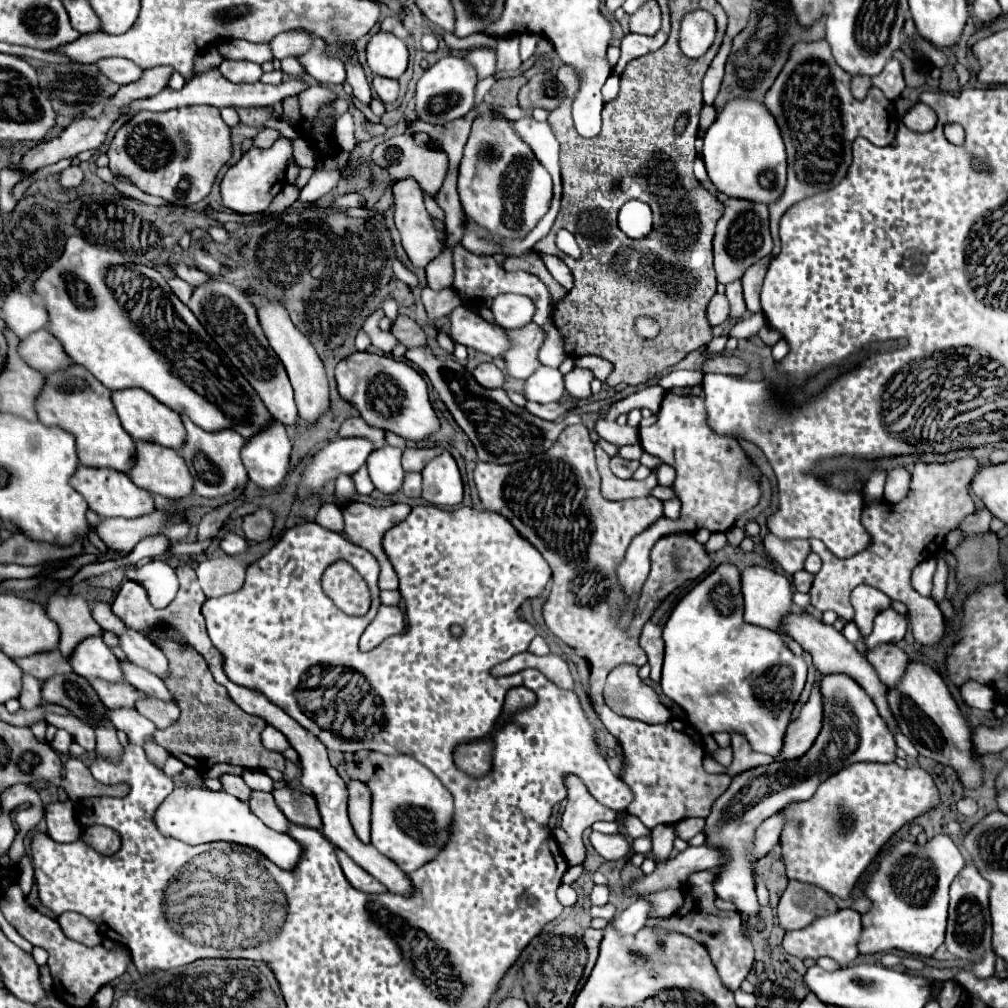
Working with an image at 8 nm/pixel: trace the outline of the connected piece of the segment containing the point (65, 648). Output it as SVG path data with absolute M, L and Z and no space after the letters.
M52 594L48 598L46 612L50 620L54 620L60 628L60 646L58 650L66 660L74 652L74 648L90 638L90 636L100 636L102 628L94 622L88 604L80 596L56 596Z

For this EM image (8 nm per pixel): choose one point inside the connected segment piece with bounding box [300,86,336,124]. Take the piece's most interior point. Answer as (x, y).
(310, 100)

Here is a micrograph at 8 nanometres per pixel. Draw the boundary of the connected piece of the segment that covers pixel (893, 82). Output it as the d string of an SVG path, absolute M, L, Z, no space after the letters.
M890 58L890 66L884 66L884 70L878 76L872 76L872 84L878 86L888 100L894 100L904 90L904 76L902 66L896 58Z

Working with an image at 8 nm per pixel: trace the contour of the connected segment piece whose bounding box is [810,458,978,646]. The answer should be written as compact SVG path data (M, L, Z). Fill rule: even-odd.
M962 458L948 464L918 462L912 474L910 492L900 504L874 502L872 506L864 506L862 522L868 534L872 534L872 542L856 556L842 560L826 550L826 546L810 540L812 550L822 558L822 568L814 576L810 590L812 606L822 612L834 610L840 618L852 620L854 608L850 604L850 592L860 584L868 584L882 590L886 596L890 596L890 600L898 600L908 608L912 636L918 644L940 644L940 640L944 638L944 616L932 598L924 598L912 588L910 574L918 562L936 556L944 548L946 534L976 510L970 496L970 482L976 472L978 462L974 458ZM928 546L930 552L926 552Z

